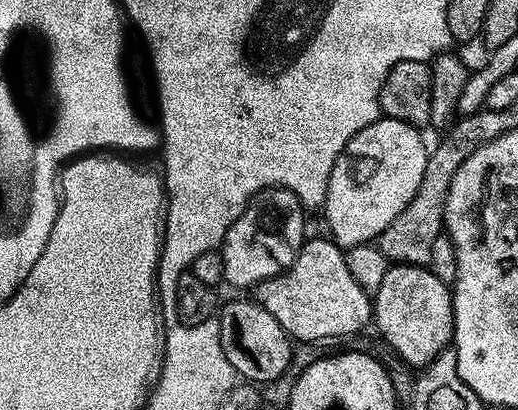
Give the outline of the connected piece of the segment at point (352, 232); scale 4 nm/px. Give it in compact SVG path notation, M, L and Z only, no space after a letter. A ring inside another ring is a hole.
M381 116L379 121L362 127L358 135L348 140L342 155L338 155L334 163L334 171L330 171L330 183L322 206L322 214L328 220L327 232L337 245L349 250L356 245L375 242L380 232L390 227L390 223L394 223L394 219L398 219L402 211L406 211L410 199L418 195L430 152L429 146L424 146L420 135L421 130L408 122Z

